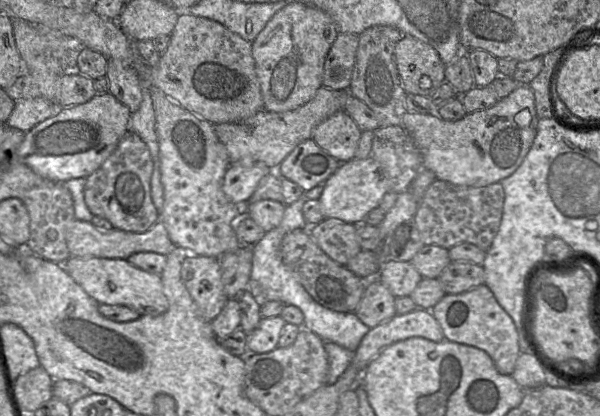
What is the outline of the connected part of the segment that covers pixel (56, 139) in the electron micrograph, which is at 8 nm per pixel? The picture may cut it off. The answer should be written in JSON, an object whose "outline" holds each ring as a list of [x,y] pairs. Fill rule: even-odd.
{"outline":[[[111,93],[96,94],[86,103],[62,107],[55,116],[27,131],[16,150],[17,156],[35,174],[46,181],[64,182],[70,179],[87,178],[104,163],[125,133],[130,130],[131,114],[128,107]]]}

